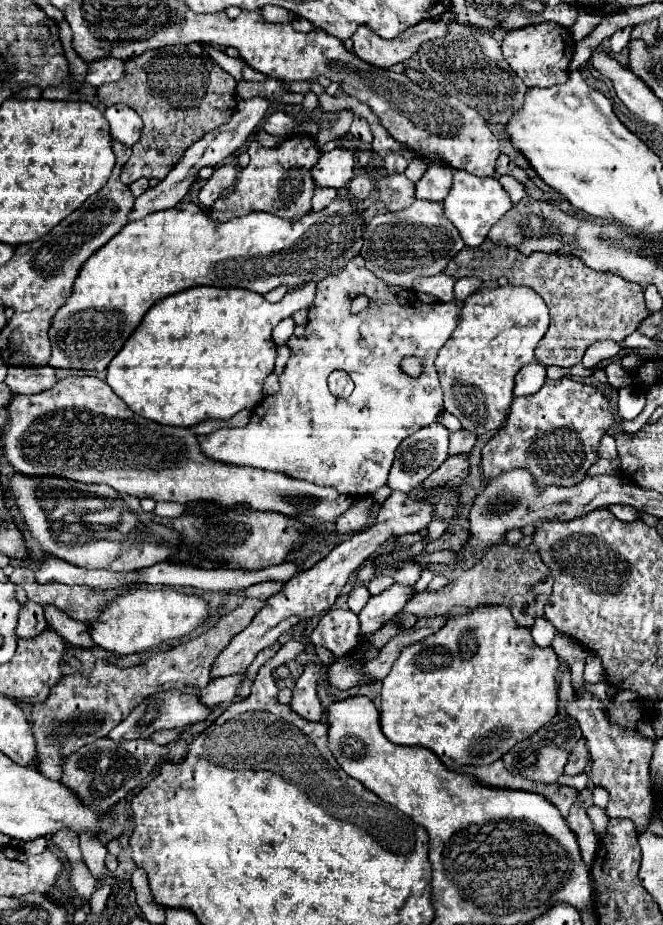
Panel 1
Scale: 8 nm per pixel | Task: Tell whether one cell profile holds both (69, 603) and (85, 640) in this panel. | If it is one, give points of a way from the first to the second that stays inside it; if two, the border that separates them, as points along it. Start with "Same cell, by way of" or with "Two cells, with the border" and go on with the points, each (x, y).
Two cells, with the border (43, 606), (47, 604), (55, 605), (68, 617), (91, 626)

